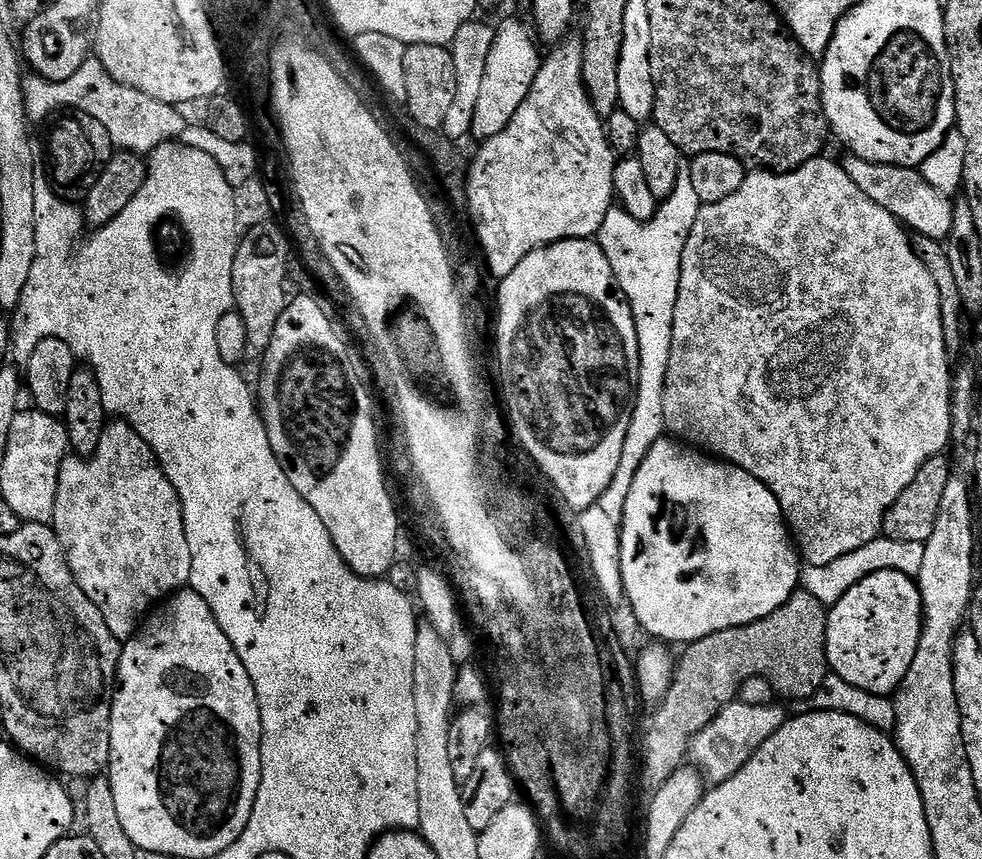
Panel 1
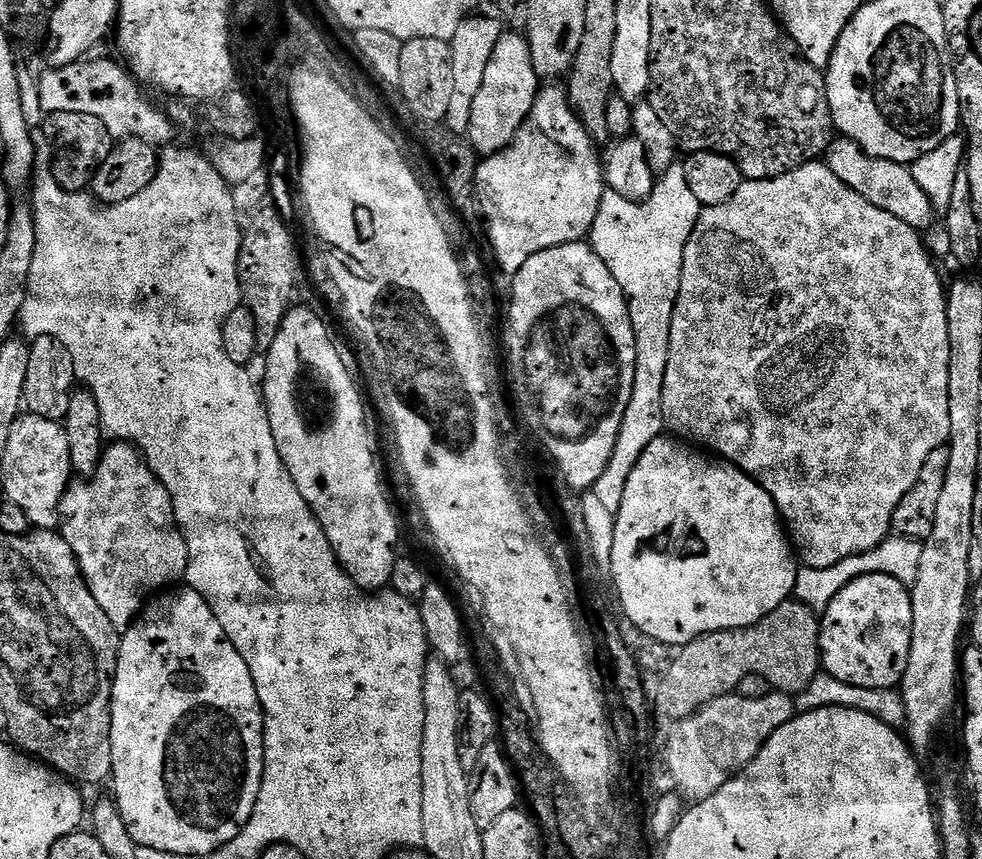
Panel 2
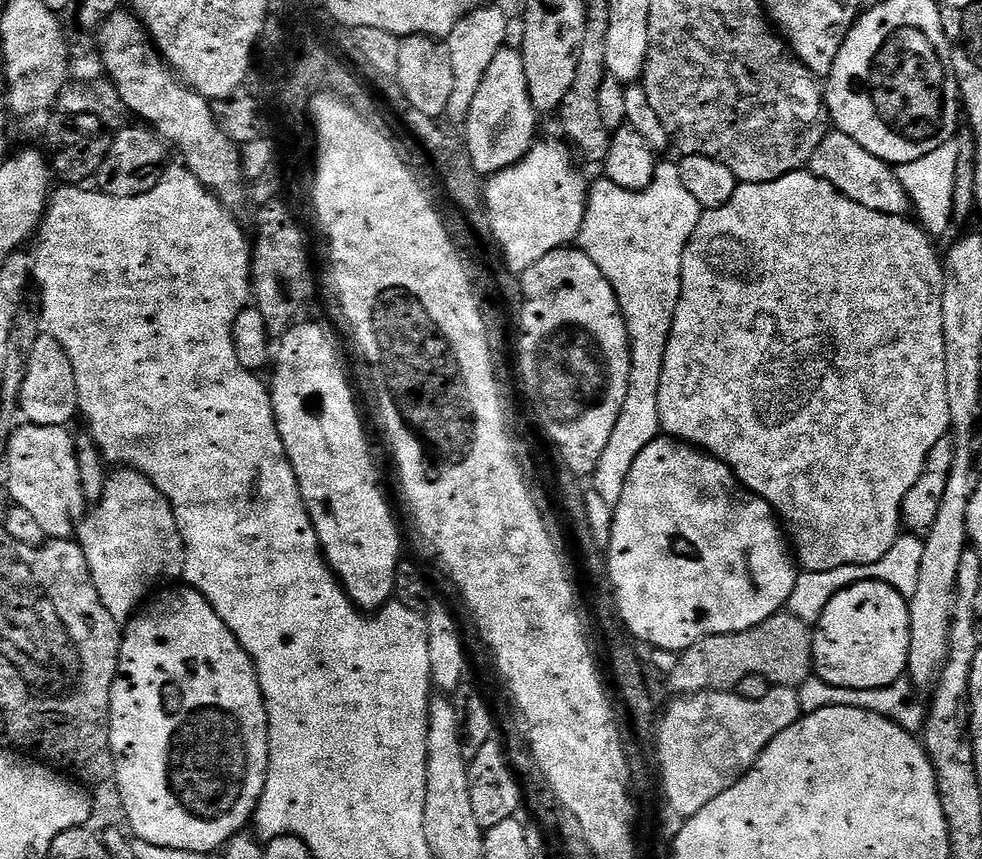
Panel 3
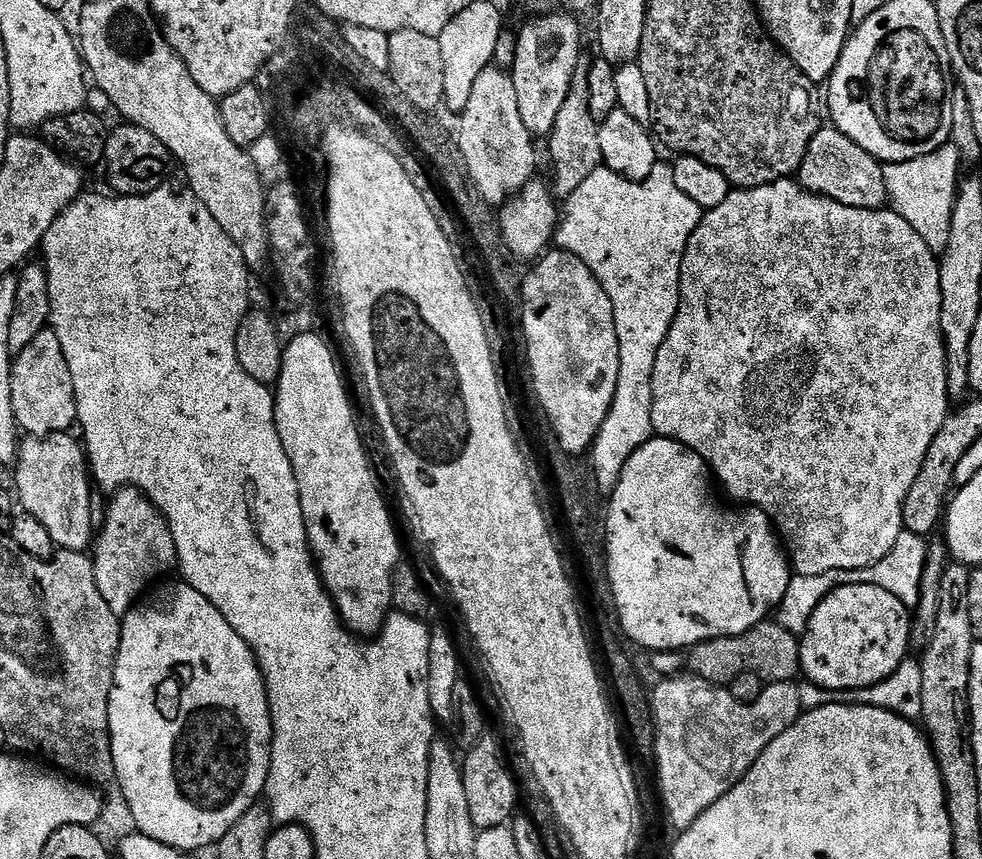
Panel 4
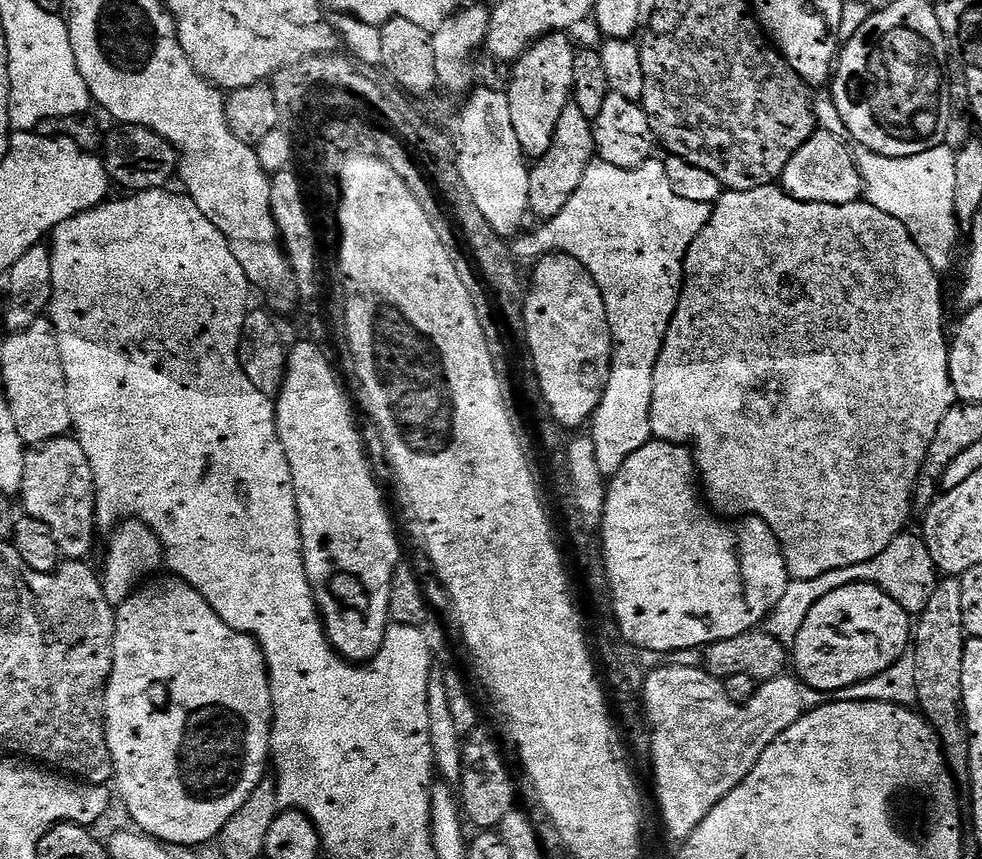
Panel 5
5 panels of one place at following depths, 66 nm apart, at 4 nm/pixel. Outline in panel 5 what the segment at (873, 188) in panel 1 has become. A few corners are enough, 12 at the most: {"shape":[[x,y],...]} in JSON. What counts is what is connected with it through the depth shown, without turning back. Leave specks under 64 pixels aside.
{"shape":[[817,130],[786,166],[782,187],[802,202],[854,204],[857,157]]}

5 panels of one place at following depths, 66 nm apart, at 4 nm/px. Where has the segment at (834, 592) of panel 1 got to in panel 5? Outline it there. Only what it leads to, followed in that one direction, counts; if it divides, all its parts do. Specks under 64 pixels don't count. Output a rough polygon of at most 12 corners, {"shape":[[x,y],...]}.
{"shape":[[919,535],[877,560],[792,580],[766,631],[795,645],[810,610],[851,584],[877,585],[912,618],[938,569]]}

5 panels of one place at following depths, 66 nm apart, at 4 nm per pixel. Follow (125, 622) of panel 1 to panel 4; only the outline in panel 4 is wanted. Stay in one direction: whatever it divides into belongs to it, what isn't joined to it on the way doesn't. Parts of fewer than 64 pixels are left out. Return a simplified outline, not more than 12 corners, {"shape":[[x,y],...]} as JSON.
{"shape":[[138,489],[111,500],[91,562],[122,618],[177,567],[166,518]]}

